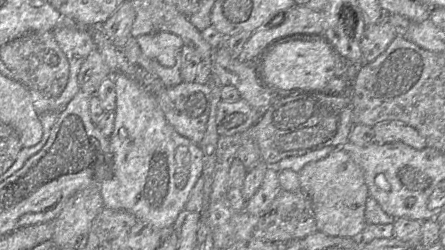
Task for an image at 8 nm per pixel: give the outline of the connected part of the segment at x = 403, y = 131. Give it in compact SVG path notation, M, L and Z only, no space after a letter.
M383 121L372 128L374 142L376 143L402 142L416 150L422 150L427 147L424 138L419 132L401 121Z

